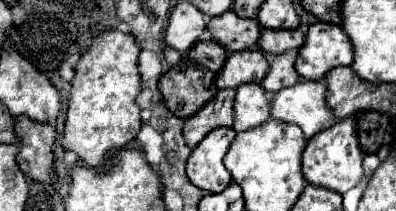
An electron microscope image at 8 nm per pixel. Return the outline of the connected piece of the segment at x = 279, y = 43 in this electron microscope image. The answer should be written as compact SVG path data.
M260 30L258 48L266 54L282 54L292 48L300 48L304 44L304 34L298 30Z

